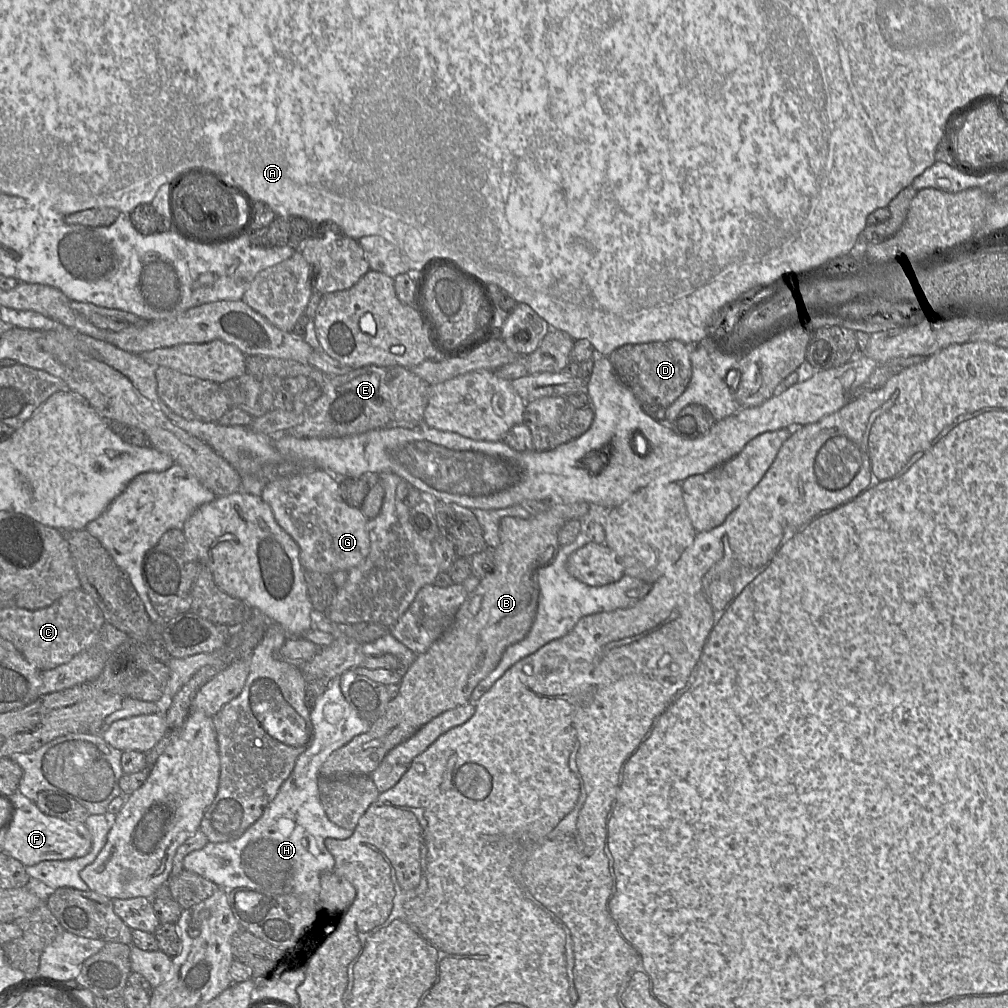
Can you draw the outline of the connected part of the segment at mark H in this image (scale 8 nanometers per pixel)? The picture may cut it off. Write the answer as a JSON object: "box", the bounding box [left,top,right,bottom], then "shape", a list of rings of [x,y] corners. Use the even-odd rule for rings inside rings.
{"box":[183,678,372,899],"shape":[[[339,678],[331,681],[327,690],[311,708],[311,721],[314,728],[312,745],[298,757],[292,773],[262,816],[239,838],[222,843],[208,842],[203,848],[186,855],[183,860],[185,870],[195,872],[212,881],[220,889],[247,887],[270,894],[308,895],[311,899],[319,899],[321,874],[334,871],[335,865],[334,857],[326,848],[325,840],[328,838],[344,840],[354,832],[354,830],[341,828],[328,819],[319,799],[320,769],[334,751],[346,745],[354,737],[367,732],[372,723],[359,717],[348,704],[342,694]]]}

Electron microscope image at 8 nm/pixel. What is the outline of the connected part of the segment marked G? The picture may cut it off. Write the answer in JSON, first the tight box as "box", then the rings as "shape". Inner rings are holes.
{"box":[261,469,370,574],"shape":[[[315,469],[293,475],[276,477],[267,483],[261,497],[267,503],[275,519],[297,543],[300,549],[300,562],[304,570],[330,574],[346,571],[360,565],[370,552],[367,531],[368,519],[361,509],[348,505],[340,495],[339,478],[330,472]]]}

